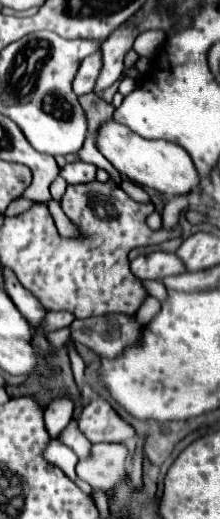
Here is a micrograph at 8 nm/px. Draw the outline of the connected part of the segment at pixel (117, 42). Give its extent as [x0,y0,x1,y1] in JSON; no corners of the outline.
[93,30,141,94]

